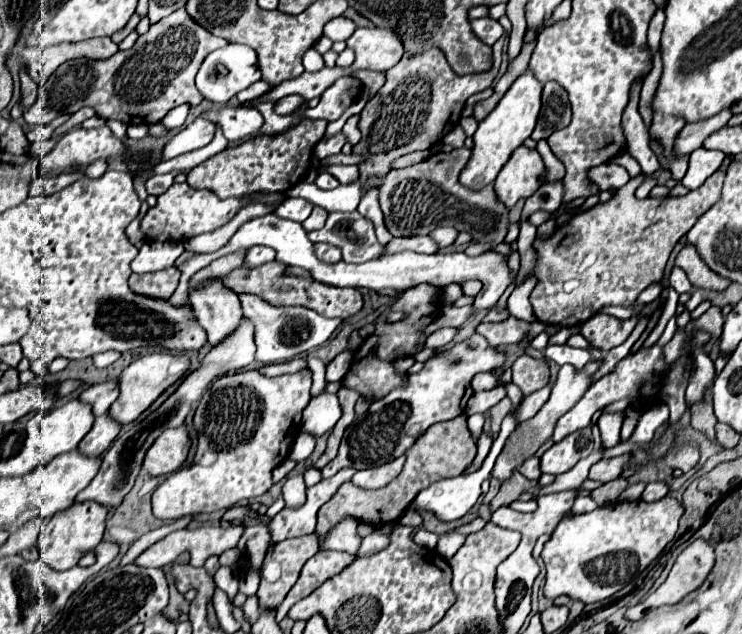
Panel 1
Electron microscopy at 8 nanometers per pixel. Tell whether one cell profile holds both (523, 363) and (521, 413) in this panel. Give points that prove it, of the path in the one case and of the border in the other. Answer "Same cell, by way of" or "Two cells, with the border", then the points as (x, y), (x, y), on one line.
Two cells, with the border (524, 397), (527, 397), (527, 395), (531, 395), (531, 393), (533, 393), (533, 391), (537, 391), (537, 389), (543, 389), (543, 387), (551, 385)

